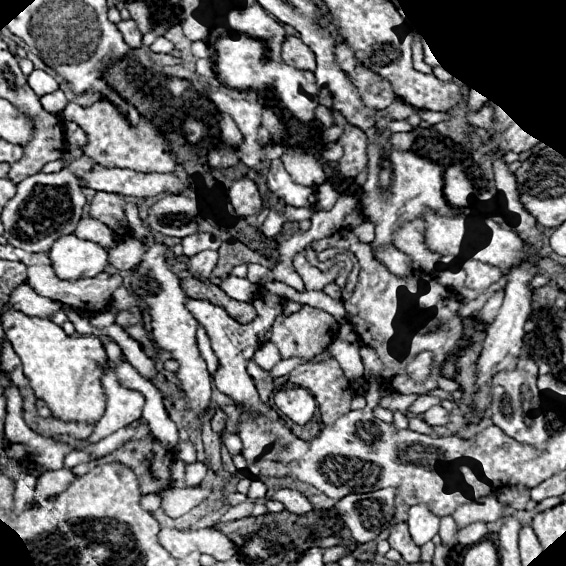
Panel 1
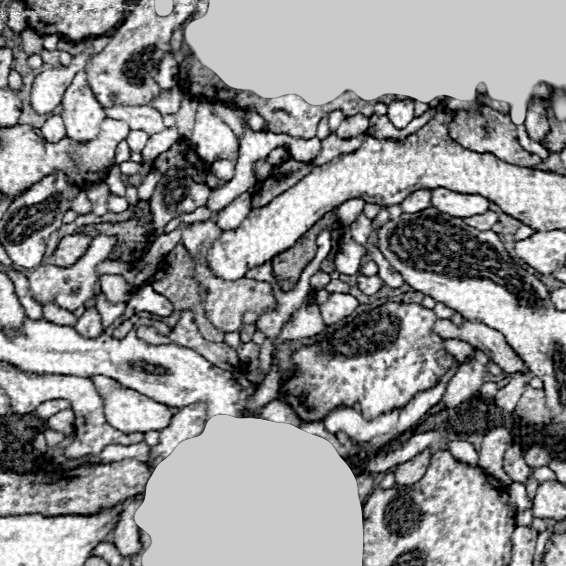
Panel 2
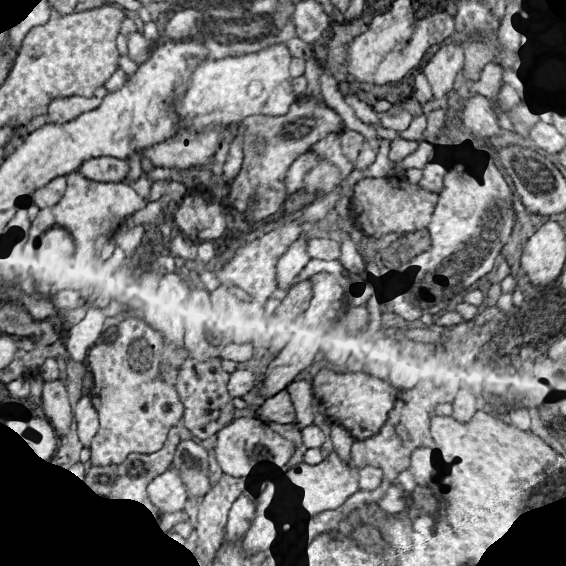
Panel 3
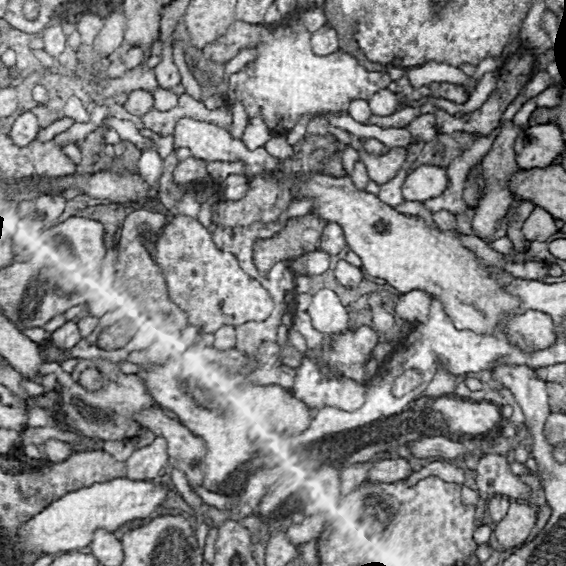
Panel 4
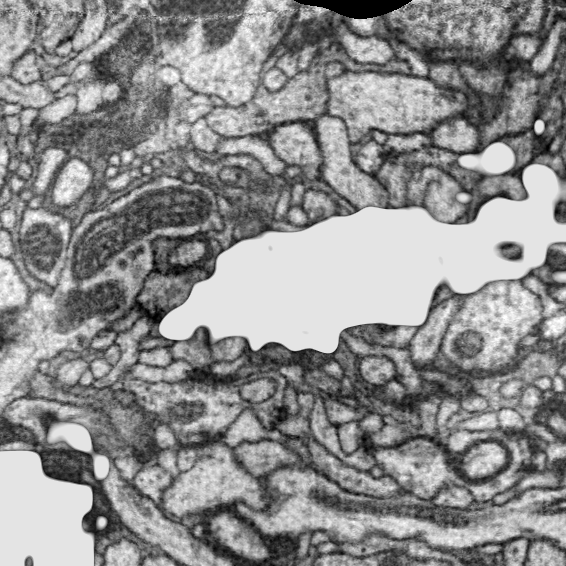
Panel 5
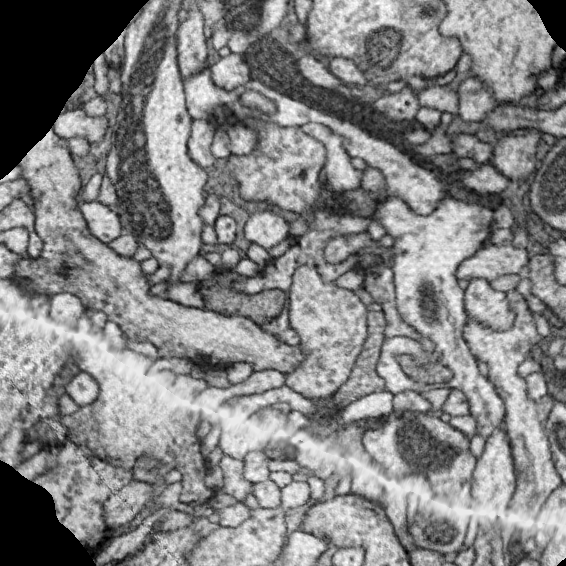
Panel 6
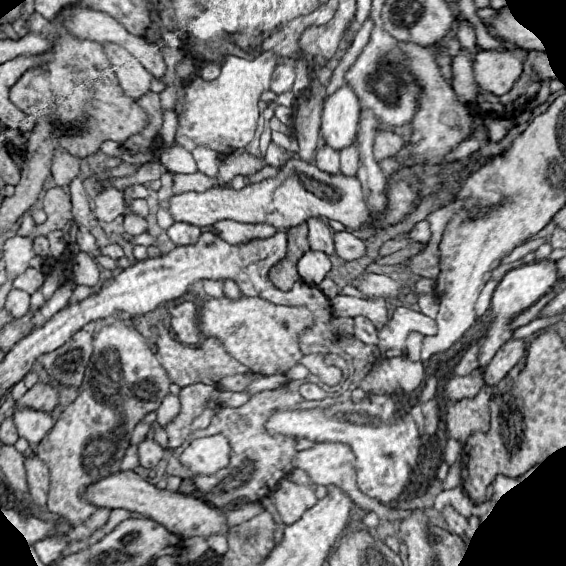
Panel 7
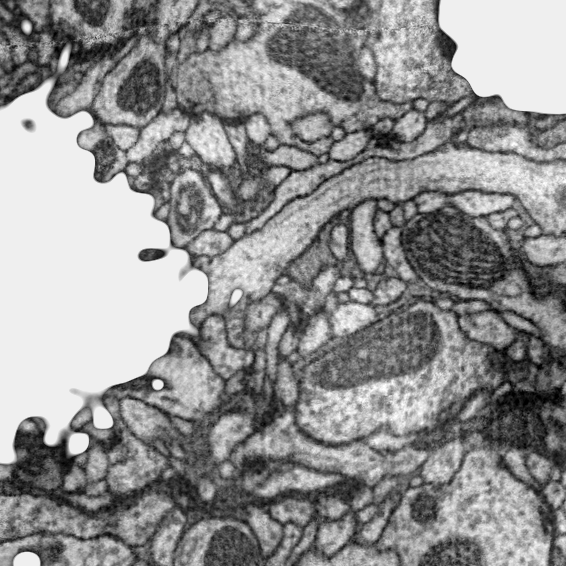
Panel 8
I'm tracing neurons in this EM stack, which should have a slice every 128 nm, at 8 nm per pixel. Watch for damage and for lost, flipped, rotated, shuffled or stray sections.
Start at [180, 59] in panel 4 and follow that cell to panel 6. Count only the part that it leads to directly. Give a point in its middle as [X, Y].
[208, 443]

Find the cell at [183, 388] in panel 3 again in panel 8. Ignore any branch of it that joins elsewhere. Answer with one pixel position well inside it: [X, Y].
[498, 220]

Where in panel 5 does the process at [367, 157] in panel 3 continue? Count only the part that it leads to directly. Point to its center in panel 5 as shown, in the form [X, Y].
[194, 348]

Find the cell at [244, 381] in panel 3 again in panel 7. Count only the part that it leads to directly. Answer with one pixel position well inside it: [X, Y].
[325, 157]

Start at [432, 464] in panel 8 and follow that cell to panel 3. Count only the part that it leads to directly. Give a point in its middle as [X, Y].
[53, 190]

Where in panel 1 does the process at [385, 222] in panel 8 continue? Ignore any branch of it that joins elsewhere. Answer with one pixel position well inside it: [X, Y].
[202, 262]

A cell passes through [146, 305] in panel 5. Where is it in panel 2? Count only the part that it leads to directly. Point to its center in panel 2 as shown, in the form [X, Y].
[175, 280]

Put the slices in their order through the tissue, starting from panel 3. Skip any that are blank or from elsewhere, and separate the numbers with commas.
3, 5, 1, 7, 4, 6, 2, 8

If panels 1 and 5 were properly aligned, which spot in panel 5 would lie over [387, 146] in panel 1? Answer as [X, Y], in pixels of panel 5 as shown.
[318, 502]

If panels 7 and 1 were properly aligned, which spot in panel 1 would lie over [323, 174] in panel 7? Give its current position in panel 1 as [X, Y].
[128, 266]

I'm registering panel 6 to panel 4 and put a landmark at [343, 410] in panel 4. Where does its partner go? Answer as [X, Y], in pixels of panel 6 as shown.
[330, 139]

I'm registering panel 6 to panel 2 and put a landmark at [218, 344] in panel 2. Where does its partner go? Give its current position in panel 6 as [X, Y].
[374, 308]

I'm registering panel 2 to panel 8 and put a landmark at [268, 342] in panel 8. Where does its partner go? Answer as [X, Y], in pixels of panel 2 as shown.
[243, 327]

